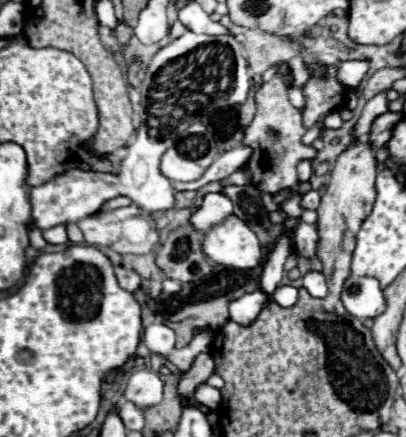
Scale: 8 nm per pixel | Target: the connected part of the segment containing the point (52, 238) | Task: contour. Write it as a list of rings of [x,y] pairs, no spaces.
[[[58,224],[58,226],[52,226],[44,232],[44,238],[48,244],[66,244],[68,242],[68,236],[66,236],[66,226],[64,224]]]

